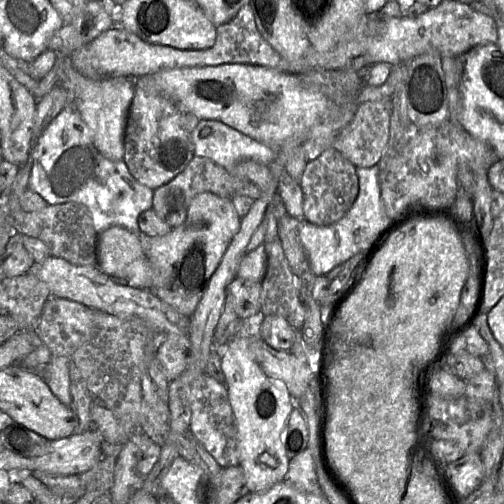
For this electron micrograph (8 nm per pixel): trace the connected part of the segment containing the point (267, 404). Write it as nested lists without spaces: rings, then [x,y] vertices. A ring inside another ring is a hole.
[[[262,311],[242,319],[239,333],[223,348],[221,366],[225,386],[237,427],[239,465],[244,472],[248,491],[263,492],[283,481],[288,471],[290,458],[281,440],[287,419],[296,406],[296,400],[285,382],[268,376],[247,352],[247,337],[259,337],[264,318]]]

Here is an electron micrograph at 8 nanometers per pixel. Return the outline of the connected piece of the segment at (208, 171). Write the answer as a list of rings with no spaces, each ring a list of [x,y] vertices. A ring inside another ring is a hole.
[[[194,156],[182,172],[154,190],[152,209],[172,229],[176,228],[185,221],[192,199],[202,192],[211,192],[222,198],[234,196],[229,172],[209,158]]]

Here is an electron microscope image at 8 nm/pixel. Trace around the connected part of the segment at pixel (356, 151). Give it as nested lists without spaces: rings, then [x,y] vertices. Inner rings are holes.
[[[388,99],[358,105],[352,121],[336,136],[332,148],[340,152],[356,167],[370,168],[377,165],[388,144],[391,106]]]

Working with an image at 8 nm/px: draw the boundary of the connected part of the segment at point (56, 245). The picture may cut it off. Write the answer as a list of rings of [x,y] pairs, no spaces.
[[[31,159],[26,165],[19,168],[12,185],[12,192],[5,209],[5,215],[10,225],[15,232],[18,231],[23,235],[43,241],[54,257],[62,258],[74,265],[96,266],[96,247],[99,235],[93,226],[91,215],[84,205],[77,202],[65,202],[48,205],[34,212],[21,209],[19,197],[27,190],[30,172]]]

